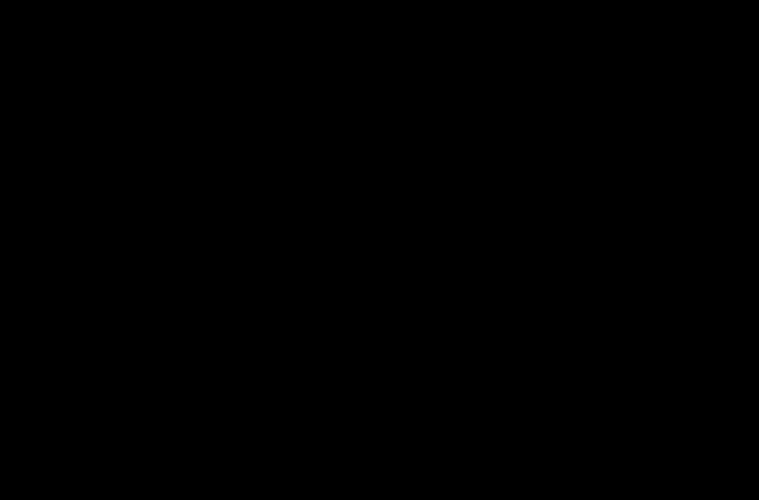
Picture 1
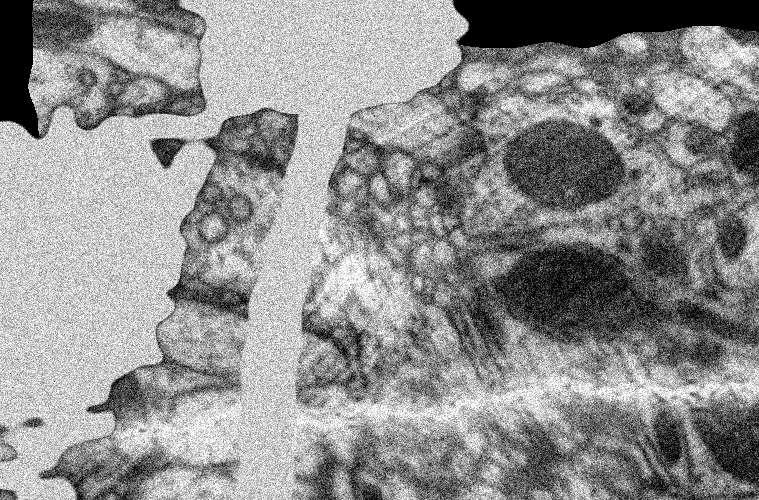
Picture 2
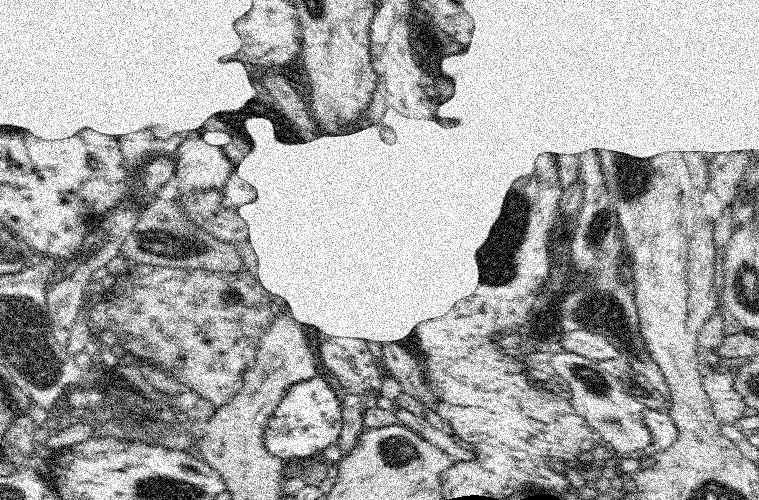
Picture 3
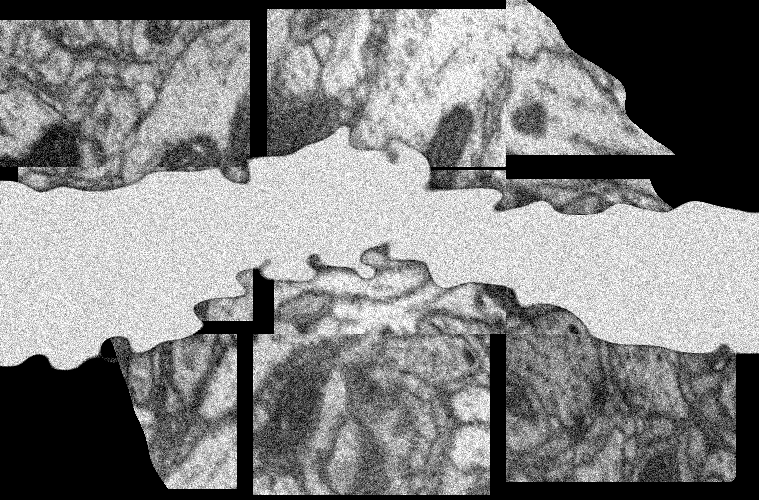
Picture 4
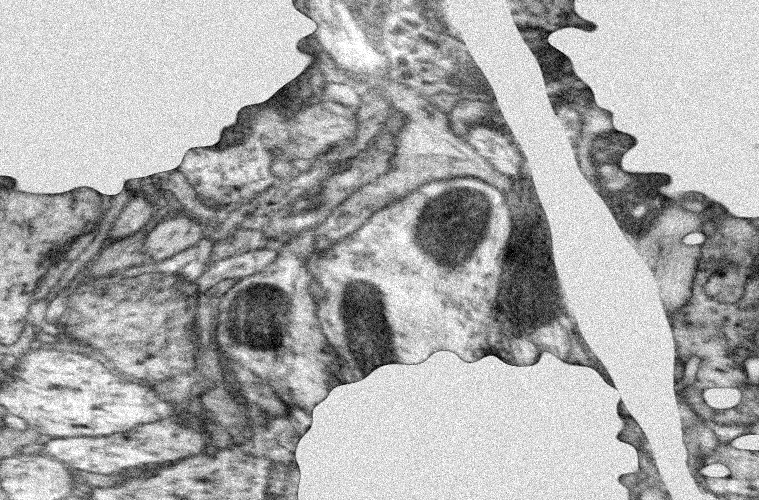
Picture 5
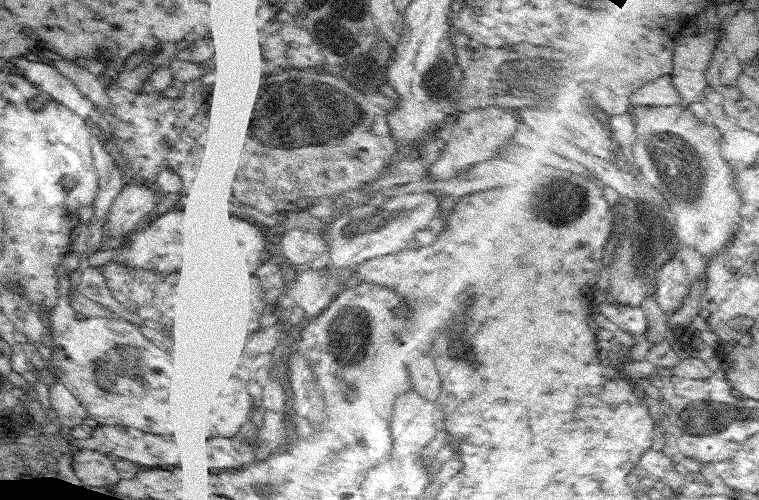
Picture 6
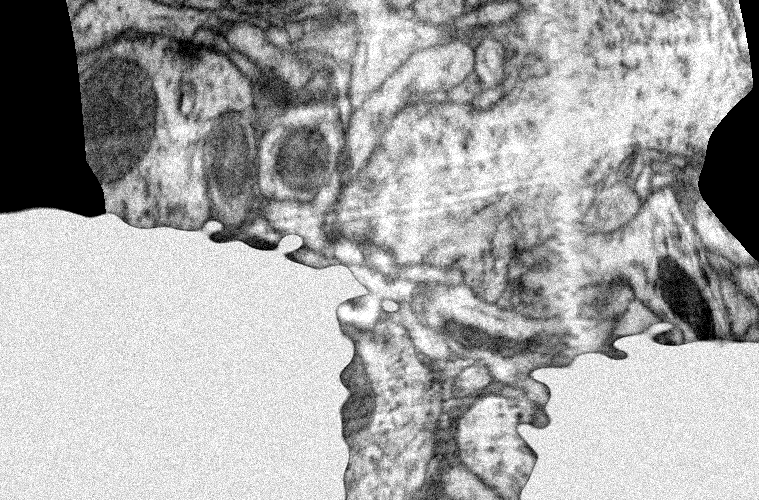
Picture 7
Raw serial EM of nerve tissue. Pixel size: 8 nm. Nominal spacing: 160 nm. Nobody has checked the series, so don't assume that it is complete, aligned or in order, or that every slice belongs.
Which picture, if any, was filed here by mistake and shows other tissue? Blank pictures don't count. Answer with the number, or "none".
2

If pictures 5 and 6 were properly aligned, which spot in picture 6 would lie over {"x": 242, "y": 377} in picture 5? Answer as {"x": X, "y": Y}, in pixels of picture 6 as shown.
{"x": 316, "y": 395}

